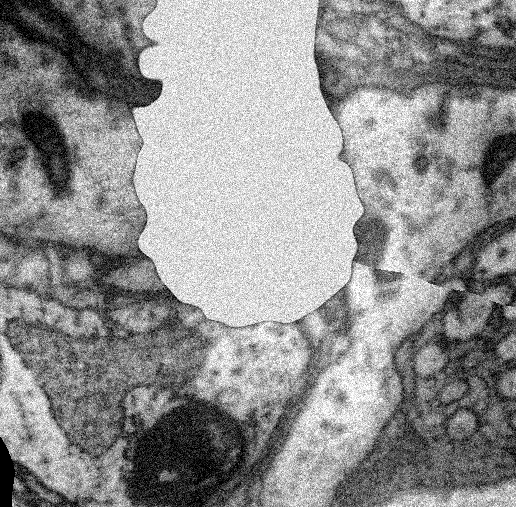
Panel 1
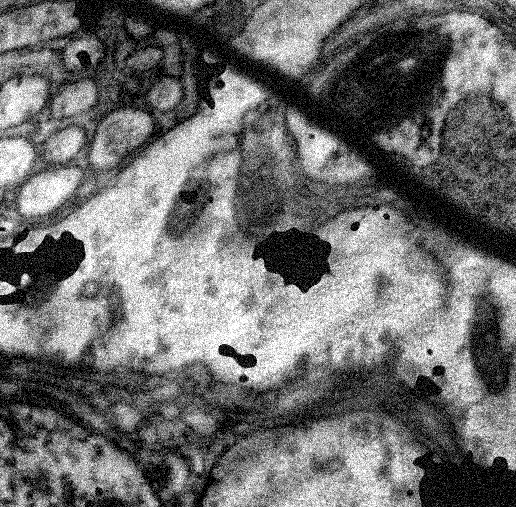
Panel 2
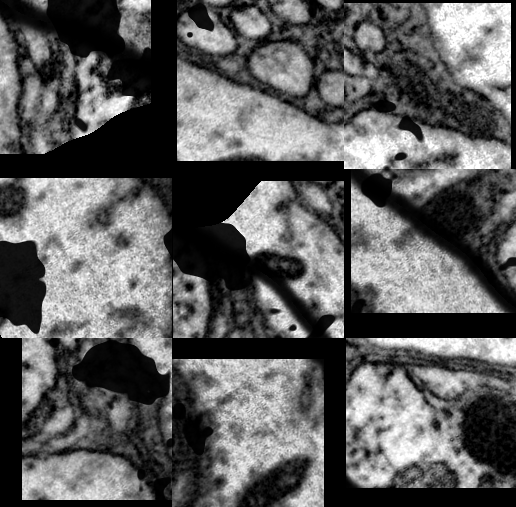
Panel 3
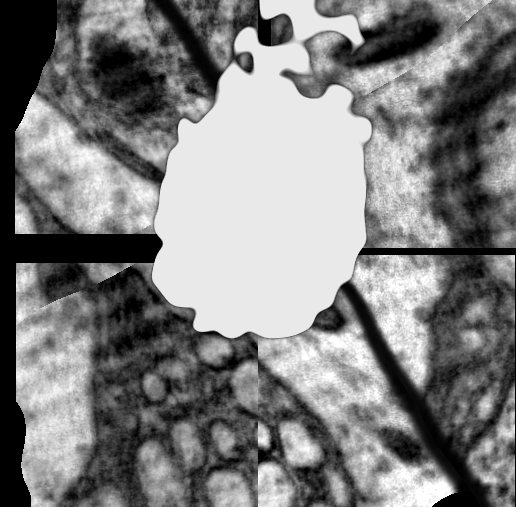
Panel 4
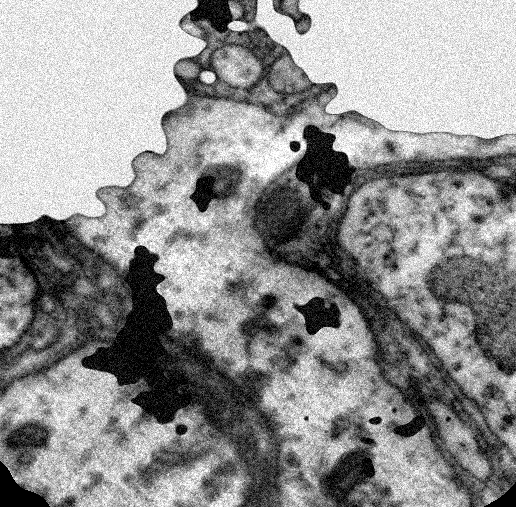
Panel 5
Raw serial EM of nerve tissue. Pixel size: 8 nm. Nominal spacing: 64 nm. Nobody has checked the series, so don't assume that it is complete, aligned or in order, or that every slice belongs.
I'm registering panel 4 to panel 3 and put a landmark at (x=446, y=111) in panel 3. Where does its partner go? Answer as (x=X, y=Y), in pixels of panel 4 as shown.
(x=121, y=280)

